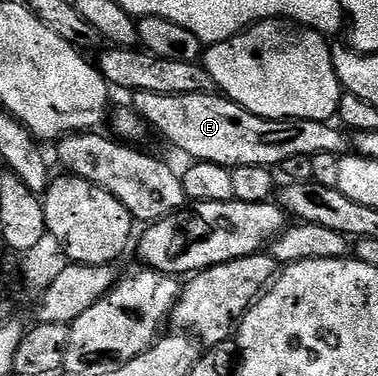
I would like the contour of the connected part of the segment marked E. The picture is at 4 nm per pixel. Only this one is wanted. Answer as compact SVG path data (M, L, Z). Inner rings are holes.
M135 92L132 96L132 107L151 129L154 128L174 148L179 148L189 159L203 164L219 164L231 170L240 166L264 166L273 169L286 158L296 155L314 156L332 154L341 157L352 148L347 133L341 127L320 120L265 120L240 105L227 100L221 94L152 94Z

